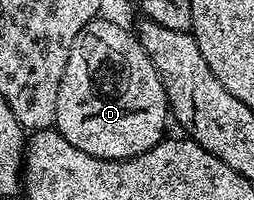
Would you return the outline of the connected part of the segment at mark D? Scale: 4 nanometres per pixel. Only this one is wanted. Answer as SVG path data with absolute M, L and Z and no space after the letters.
M97 17L93 21L89 21L89 25L85 25L85 29L81 29L81 33L77 33L77 41L73 41L73 49L69 53L65 73L61 77L61 89L57 93L57 113L55 114L54 130L60 131L65 137L65 141L69 141L69 145L77 145L77 149L81 149L81 153L89 153L98 159L128 159L153 149L153 145L157 145L164 139L166 131L163 130L166 129L167 123L169 124L167 94L161 85L161 77L157 73L153 61L149 61L149 57L139 43L138 38L132 32L130 35L121 24L103 18Z

